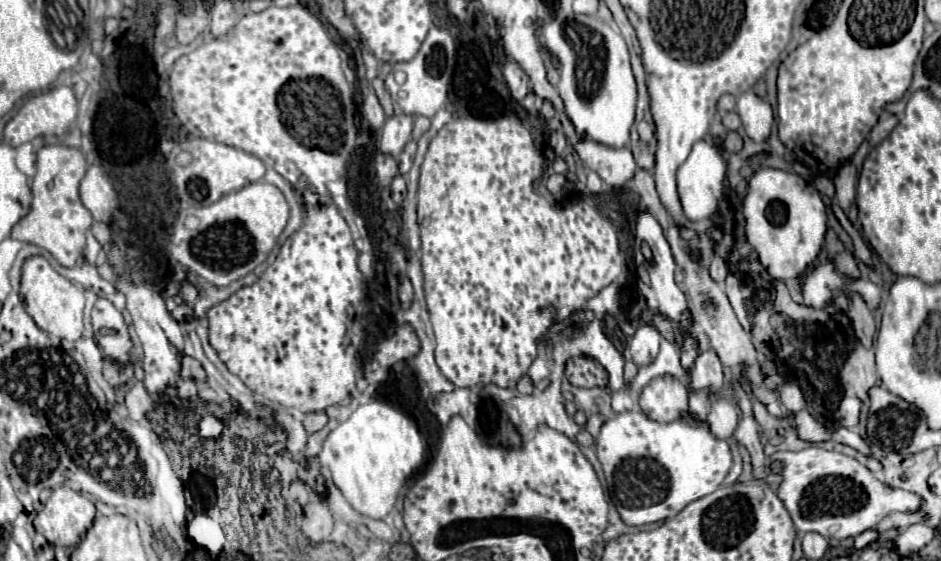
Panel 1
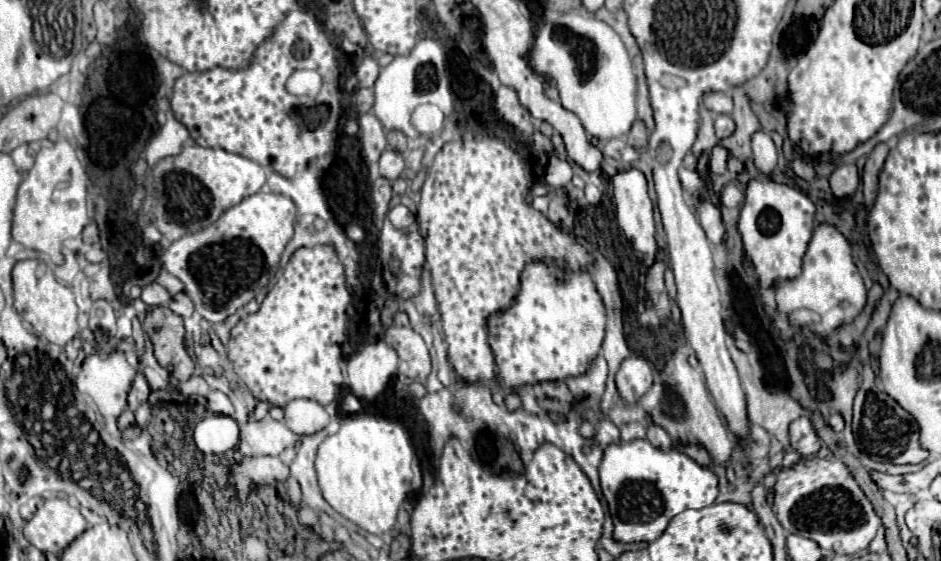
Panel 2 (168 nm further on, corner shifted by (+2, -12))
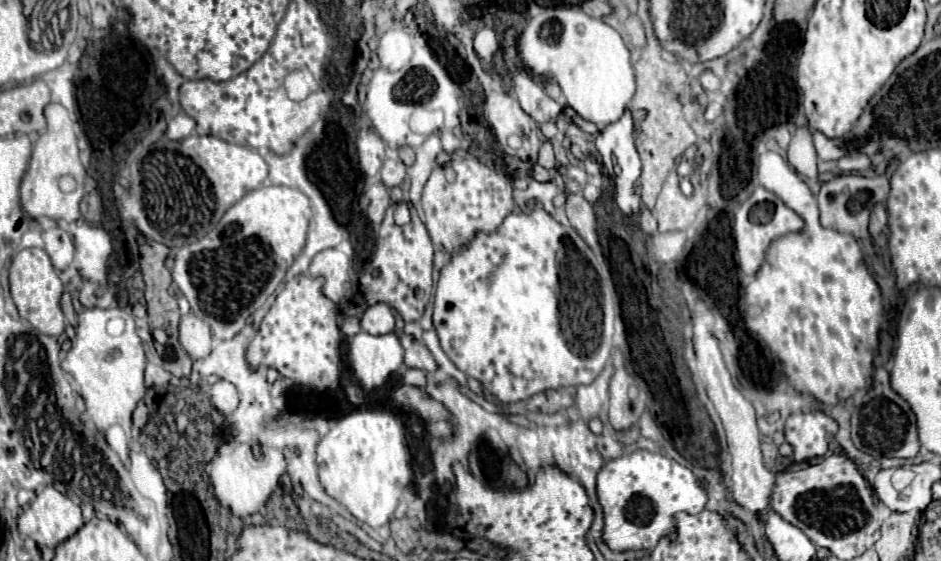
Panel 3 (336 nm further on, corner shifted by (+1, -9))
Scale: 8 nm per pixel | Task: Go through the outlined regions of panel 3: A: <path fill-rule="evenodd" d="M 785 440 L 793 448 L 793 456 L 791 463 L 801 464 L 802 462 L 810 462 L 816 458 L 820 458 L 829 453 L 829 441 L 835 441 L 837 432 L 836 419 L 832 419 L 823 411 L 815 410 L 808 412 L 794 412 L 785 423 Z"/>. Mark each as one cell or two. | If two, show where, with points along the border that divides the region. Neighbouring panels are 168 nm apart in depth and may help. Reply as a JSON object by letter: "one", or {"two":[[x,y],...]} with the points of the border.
{"A":"one"}

